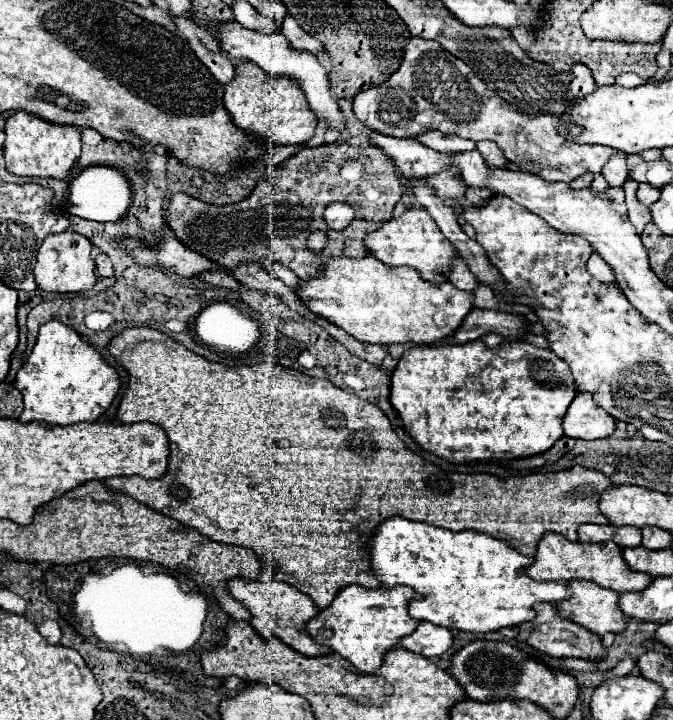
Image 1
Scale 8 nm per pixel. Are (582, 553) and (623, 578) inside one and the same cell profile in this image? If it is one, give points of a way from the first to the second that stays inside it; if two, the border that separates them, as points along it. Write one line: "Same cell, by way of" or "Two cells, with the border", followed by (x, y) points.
Same cell, by way of (604, 568)

